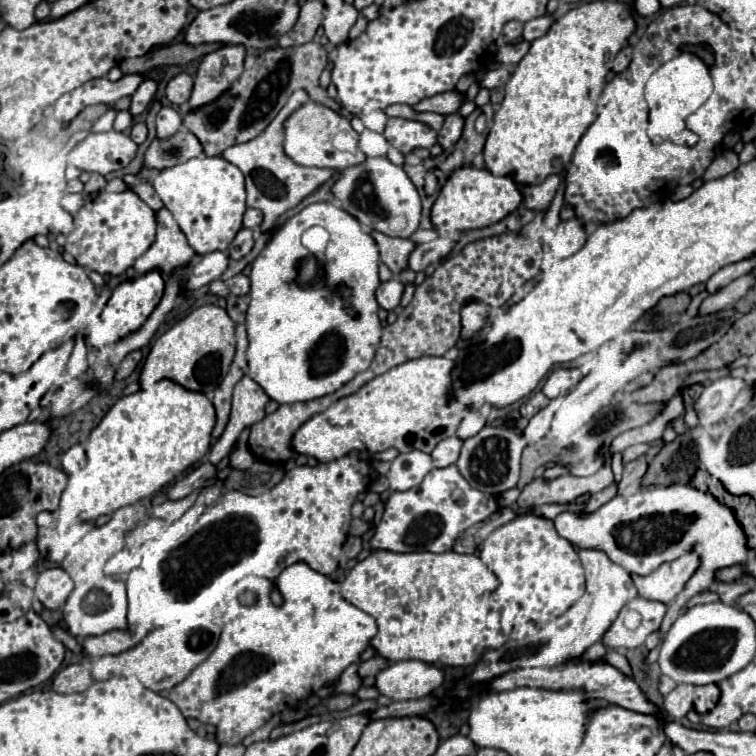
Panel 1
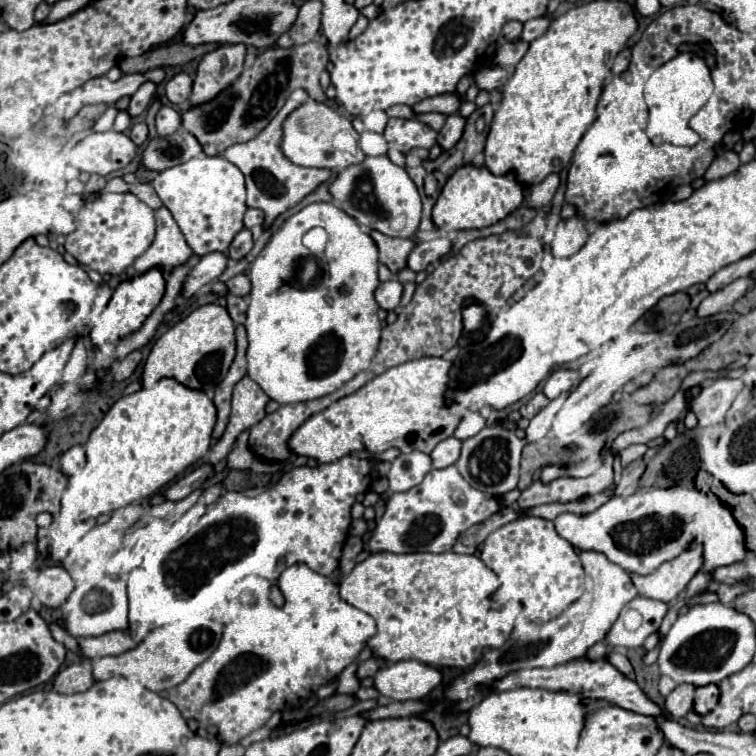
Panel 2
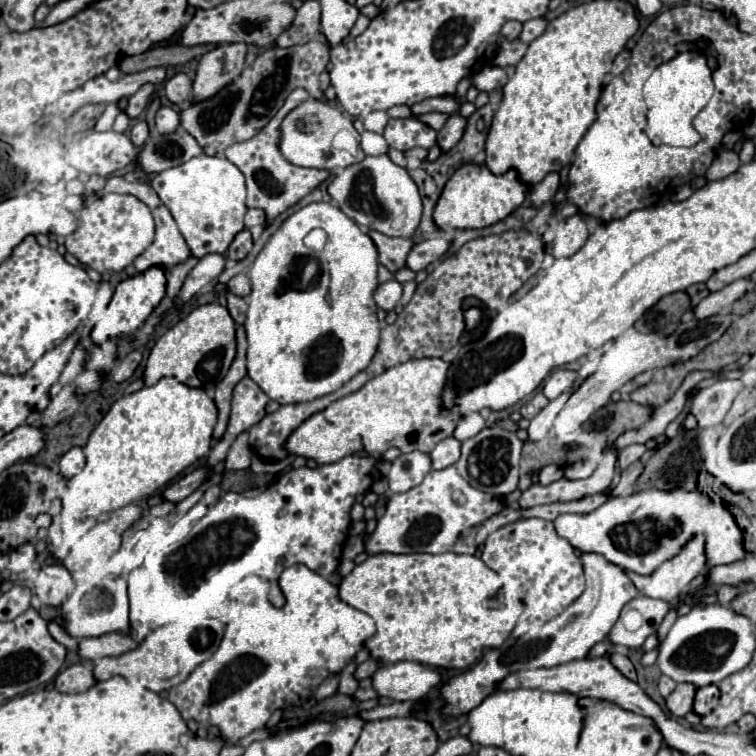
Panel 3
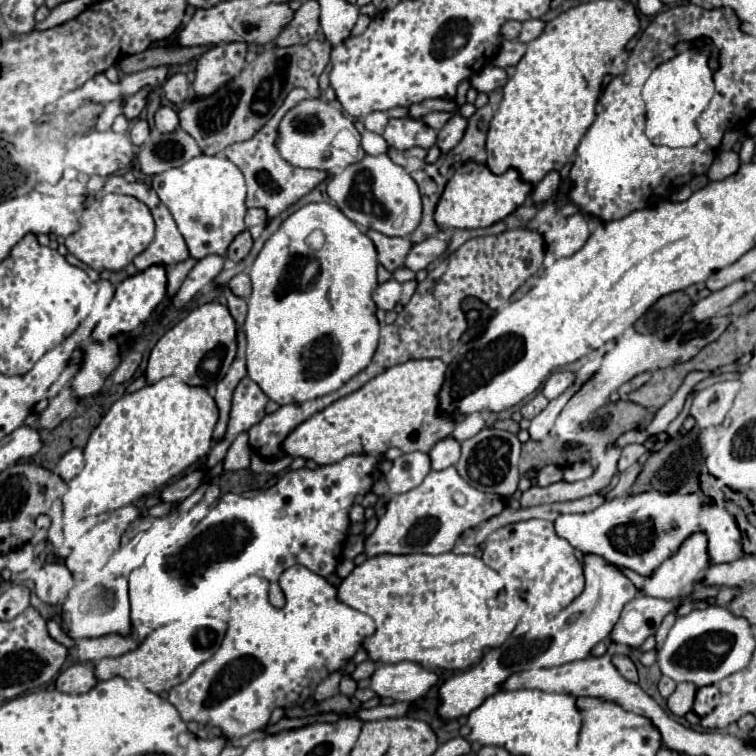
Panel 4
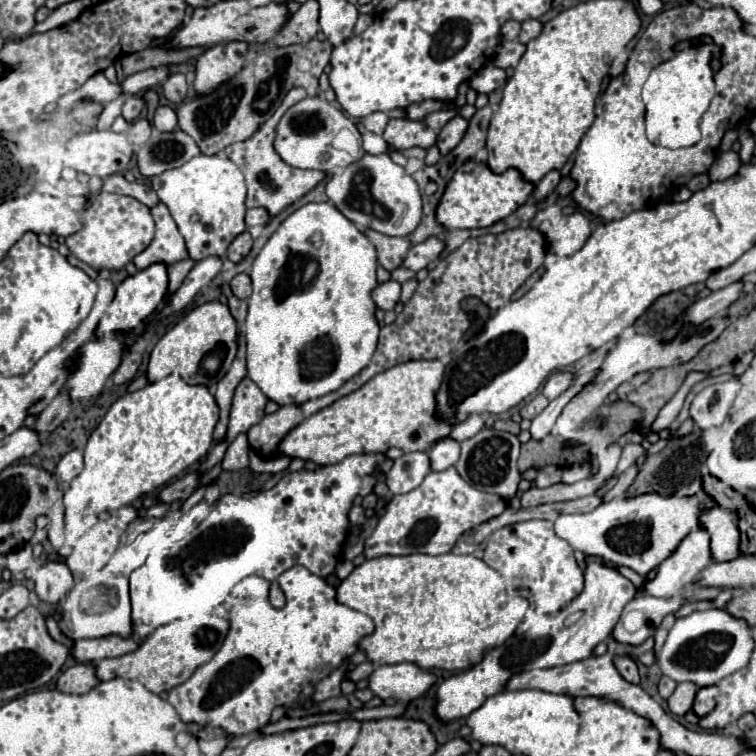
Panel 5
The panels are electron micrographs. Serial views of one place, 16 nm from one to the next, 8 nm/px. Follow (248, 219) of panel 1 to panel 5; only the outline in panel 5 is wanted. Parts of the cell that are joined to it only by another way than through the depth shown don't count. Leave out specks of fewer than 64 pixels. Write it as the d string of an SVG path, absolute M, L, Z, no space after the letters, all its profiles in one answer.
M250 208L246 212L246 226L264 226L270 220L270 214L266 208Z

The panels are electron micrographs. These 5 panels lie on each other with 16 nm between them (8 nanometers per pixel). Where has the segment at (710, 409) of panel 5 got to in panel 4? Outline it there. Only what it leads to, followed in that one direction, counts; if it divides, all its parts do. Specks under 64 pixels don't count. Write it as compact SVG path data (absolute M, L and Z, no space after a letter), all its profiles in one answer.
M722 380L700 390L690 406L690 416L696 420L696 426L710 428L722 424L740 386L740 380Z

